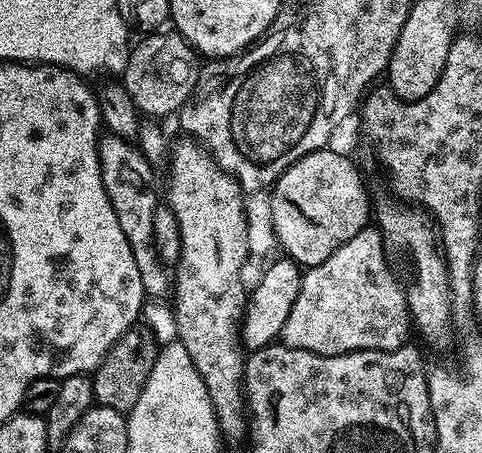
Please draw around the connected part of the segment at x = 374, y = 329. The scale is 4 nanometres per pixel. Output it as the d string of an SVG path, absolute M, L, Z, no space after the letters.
M369 225L354 237L350 237L350 241L346 245L342 245L337 251L330 253L330 257L326 257L326 261L322 261L322 265L307 268L301 274L298 297L294 300L294 305L290 309L290 317L286 317L286 325L280 334L284 346L293 347L294 349L306 349L310 353L318 353L319 355L345 355L351 351L393 351L409 342L410 316L408 314L408 300L402 287L400 291L395 277L392 276L391 269L388 268L388 259L384 256L384 243L386 244L385 236L375 226Z

